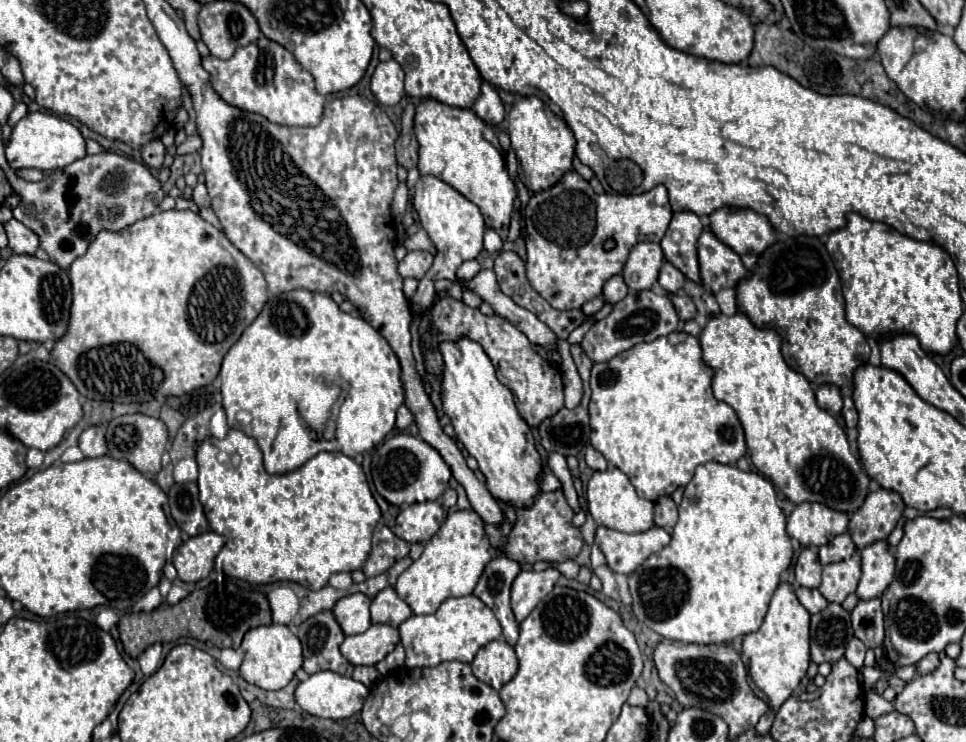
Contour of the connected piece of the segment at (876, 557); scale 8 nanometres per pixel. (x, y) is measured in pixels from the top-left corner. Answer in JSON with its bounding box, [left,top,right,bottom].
[858,541,894,599]

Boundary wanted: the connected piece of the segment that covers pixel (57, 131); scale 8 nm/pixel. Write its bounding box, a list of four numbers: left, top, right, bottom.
[6,113,86,171]

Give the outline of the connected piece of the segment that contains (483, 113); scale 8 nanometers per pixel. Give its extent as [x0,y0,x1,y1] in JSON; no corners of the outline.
[472,81,506,127]

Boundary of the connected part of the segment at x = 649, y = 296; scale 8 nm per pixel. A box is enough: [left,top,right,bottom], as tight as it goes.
[582,291,678,361]

